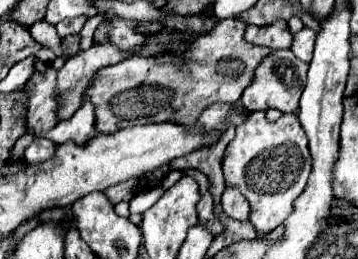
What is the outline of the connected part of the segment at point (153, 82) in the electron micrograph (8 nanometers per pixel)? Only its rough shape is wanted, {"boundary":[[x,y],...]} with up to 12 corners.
{"boundary":[[241,17],[95,75],[97,133],[241,99],[269,53]]}

